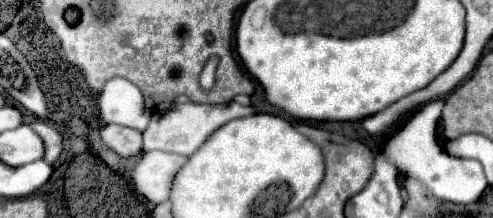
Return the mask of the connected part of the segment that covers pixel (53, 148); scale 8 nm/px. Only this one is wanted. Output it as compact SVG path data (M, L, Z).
M40 119L32 123L32 129L44 139L44 143L46 143L44 161L52 165L52 163L60 157L60 153L64 151L64 135L62 135L60 129L56 129L52 123L40 121Z

